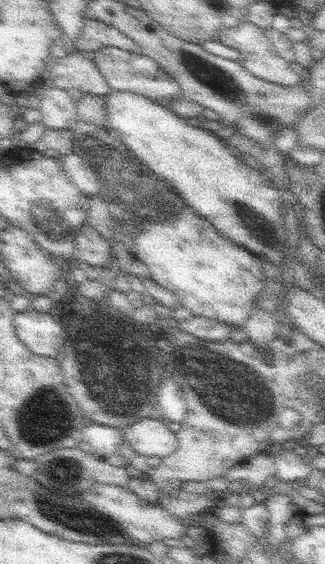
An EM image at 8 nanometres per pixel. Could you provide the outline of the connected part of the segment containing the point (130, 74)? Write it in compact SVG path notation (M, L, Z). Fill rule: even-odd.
M101 47L99 51L91 53L91 59L95 61L97 69L105 77L111 91L131 91L131 93L143 95L151 101L161 101L163 97L179 99L179 95L181 95L181 87L179 87L177 79L167 75L157 61L153 61L151 57L147 57L143 53L129 53L119 47Z

